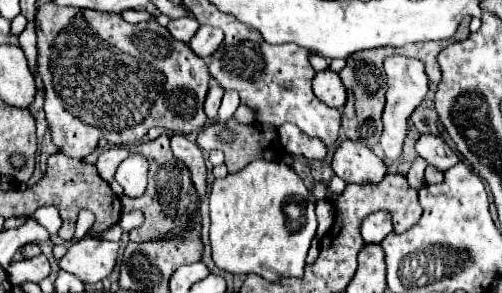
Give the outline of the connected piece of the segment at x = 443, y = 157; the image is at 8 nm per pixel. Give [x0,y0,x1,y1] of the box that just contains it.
[416,133,460,171]

